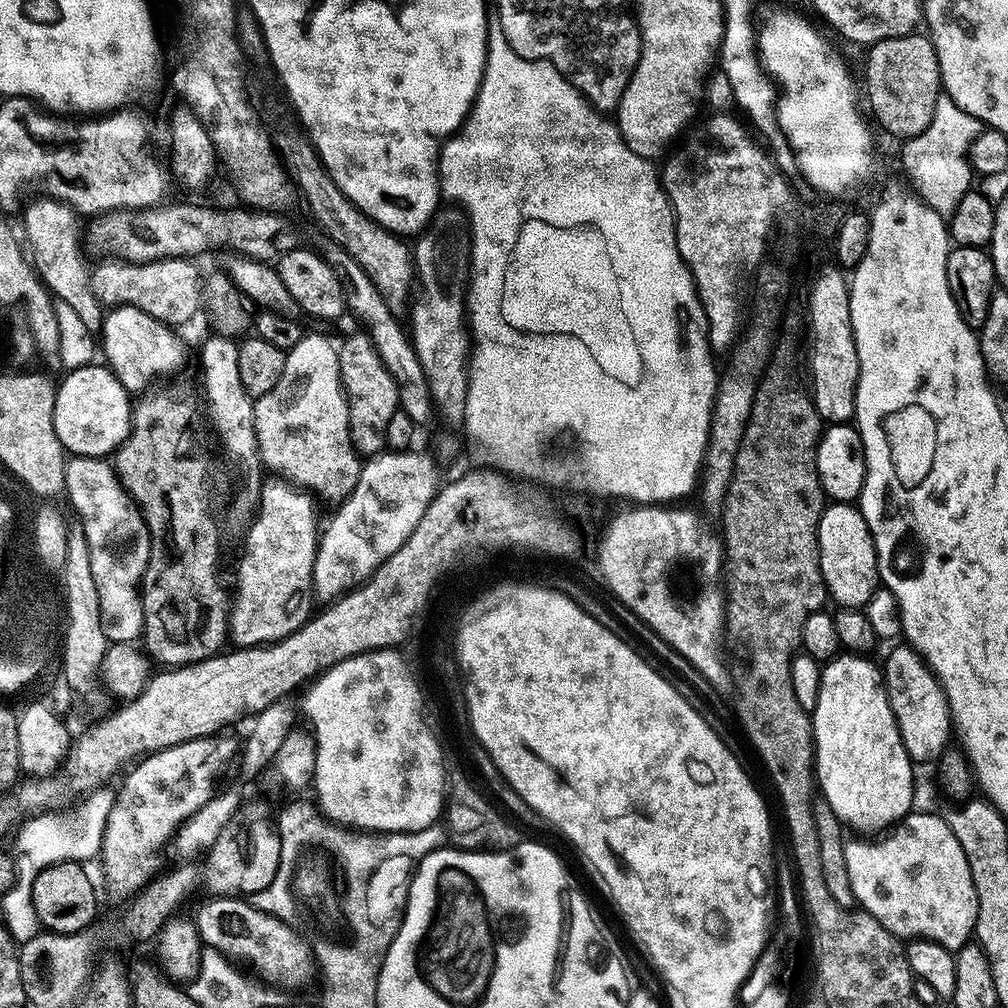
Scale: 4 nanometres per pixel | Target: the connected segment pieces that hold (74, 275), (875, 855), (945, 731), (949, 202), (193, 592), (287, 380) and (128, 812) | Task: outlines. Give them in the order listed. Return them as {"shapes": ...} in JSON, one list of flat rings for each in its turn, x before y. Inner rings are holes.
{"shapes":[[[38,198,30,208,23,209,24,232,28,235,30,260,44,286,61,302,72,306,86,328,92,332,104,329,106,308,94,294,89,265,84,265,86,252,82,247,82,228,76,225,77,213,66,204,51,198]],[[913,810,903,817,888,834,889,836,885,840,876,840,873,844,868,841,871,839,856,838,860,840,849,839,844,845,844,849,846,850,846,871,850,874,850,890,854,890,856,904,874,918,878,918,878,922,882,922,882,926,886,926,886,930,890,930,892,936,899,936,901,941,932,940,936,944,941,944,947,952,957,953,964,944,969,943,973,939,976,931,976,923,978,922,978,894,974,890,974,878,970,874,970,862,966,862,966,853,962,851,962,842,958,842,958,838,954,838,954,830,951,823,945,817,943,820,942,817,935,816,932,812]],[[911,646,896,648,882,663,884,689,890,702,890,710,894,710,894,718,898,722,898,730,902,738,902,746,906,746,906,754,913,762,940,759,944,749,949,747,954,736,952,715,948,709,948,699,942,690,940,681,928,666,928,661,916,653]],[[942,94,935,106,934,118,931,119,930,126,920,134,928,142,928,156,932,156,932,186,936,186,936,202,942,202,942,206,929,204,939,216,945,220,951,217,957,209,958,202,967,193,974,179,971,164,968,161,968,152,978,136,984,129,980,120,974,119,972,115,966,114,953,100,946,94]],[[145,504,141,508,144,519,148,524,148,532,151,534,151,558,148,560,147,570,141,585,141,600,144,612,144,646,148,654,155,661,162,661,169,667,183,667,194,661,205,660,206,657,217,655,224,642,227,643,227,623,230,606,230,598,225,590,220,588,218,582,218,563,220,556,214,552,204,552,200,544,192,548,188,540,196,540,196,536,172,536,172,512,168,508,160,508,156,516,152,516,152,508]],[[306,334,286,353,286,366,282,378,274,385,274,390,255,397,253,406,254,430,257,434,257,450,260,463,279,478,301,490,307,490,313,497,339,502,352,493,360,477,362,457,352,444,348,399,344,397,344,387,340,384,338,348,324,336]],[[228,734,203,736,197,740,175,744,163,748,160,752,145,755,131,769,133,772,125,778,124,785,114,792,114,799,108,805,106,826,100,838,98,859,104,867,104,884,108,887,110,895,132,898,161,874,165,867,164,847,173,843,180,827,213,797,218,788,216,779,219,778,220,771,231,762,232,755,234,760,237,752,238,744,235,744]]]}

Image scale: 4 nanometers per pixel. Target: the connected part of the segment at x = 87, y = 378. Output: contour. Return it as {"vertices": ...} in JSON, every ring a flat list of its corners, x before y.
{"vertices":[[91,362,82,368,71,369,68,377,59,381,56,389,56,401,54,402,54,430,62,442,62,446,72,456,94,456,97,458,108,458,115,453,116,449,128,439,132,433,132,413,134,411,133,401,130,394,122,386,122,382,113,374,111,368,99,366]]}

